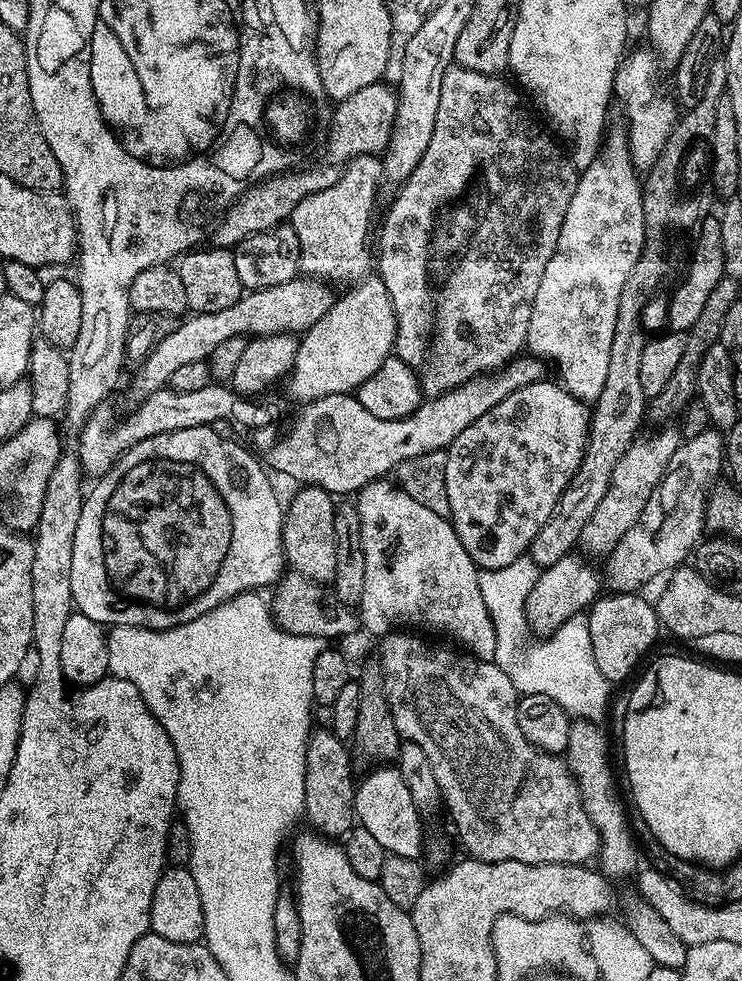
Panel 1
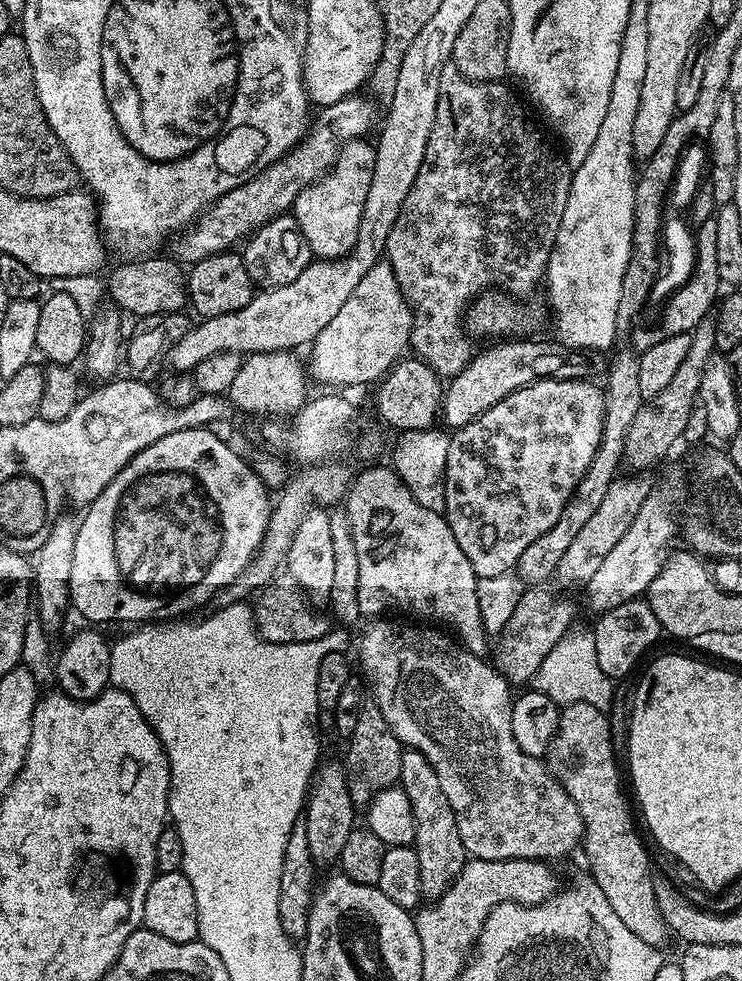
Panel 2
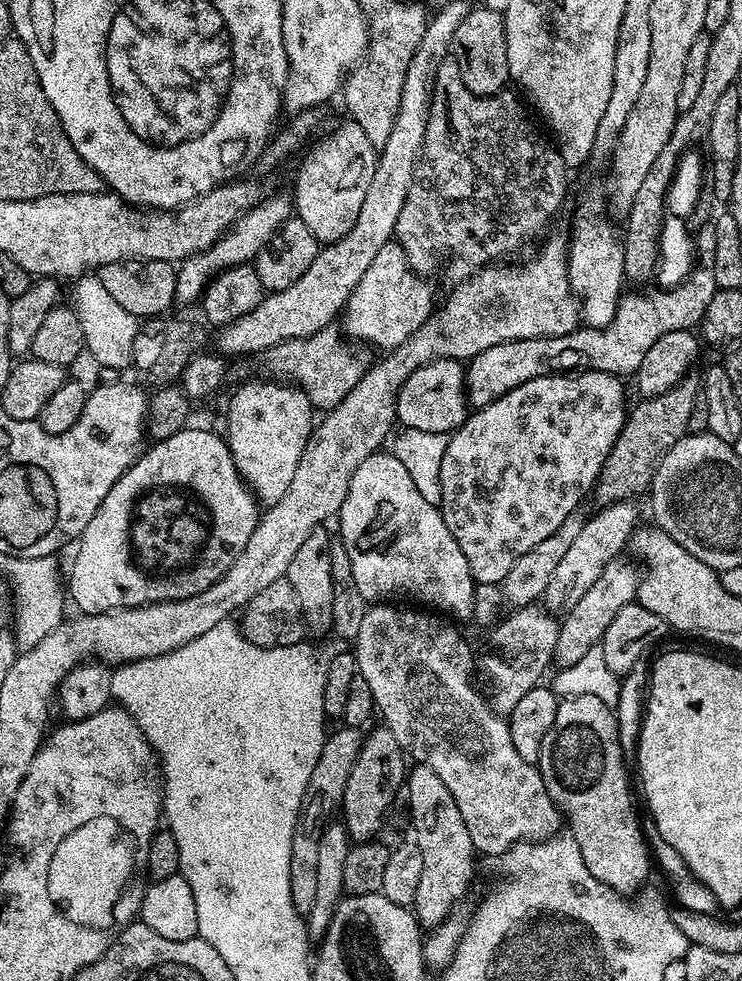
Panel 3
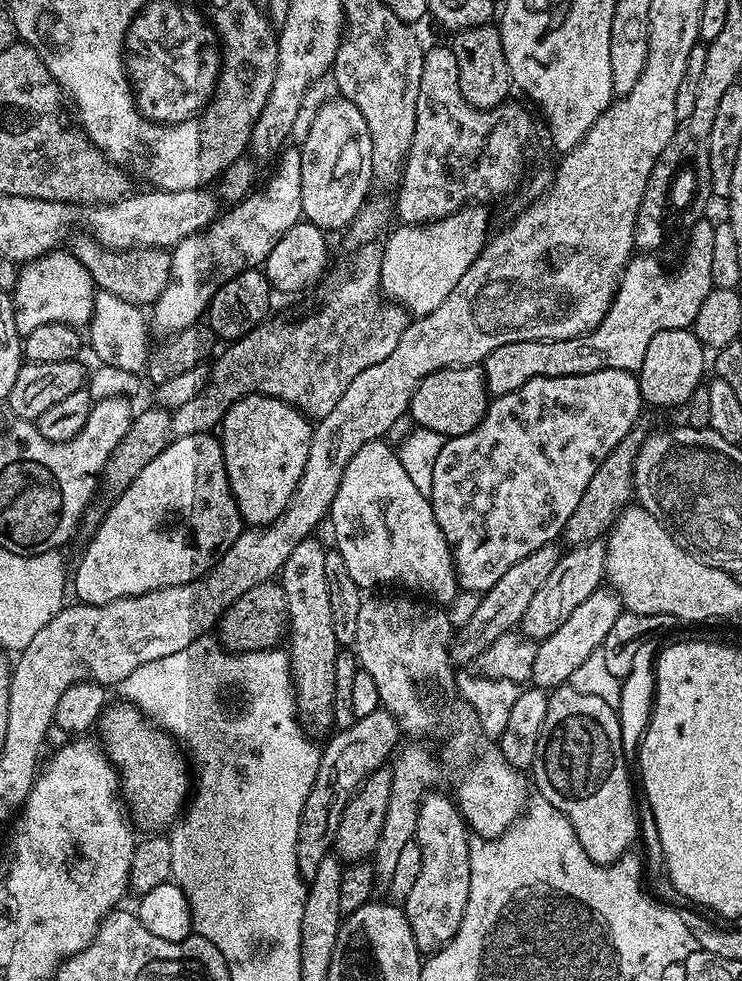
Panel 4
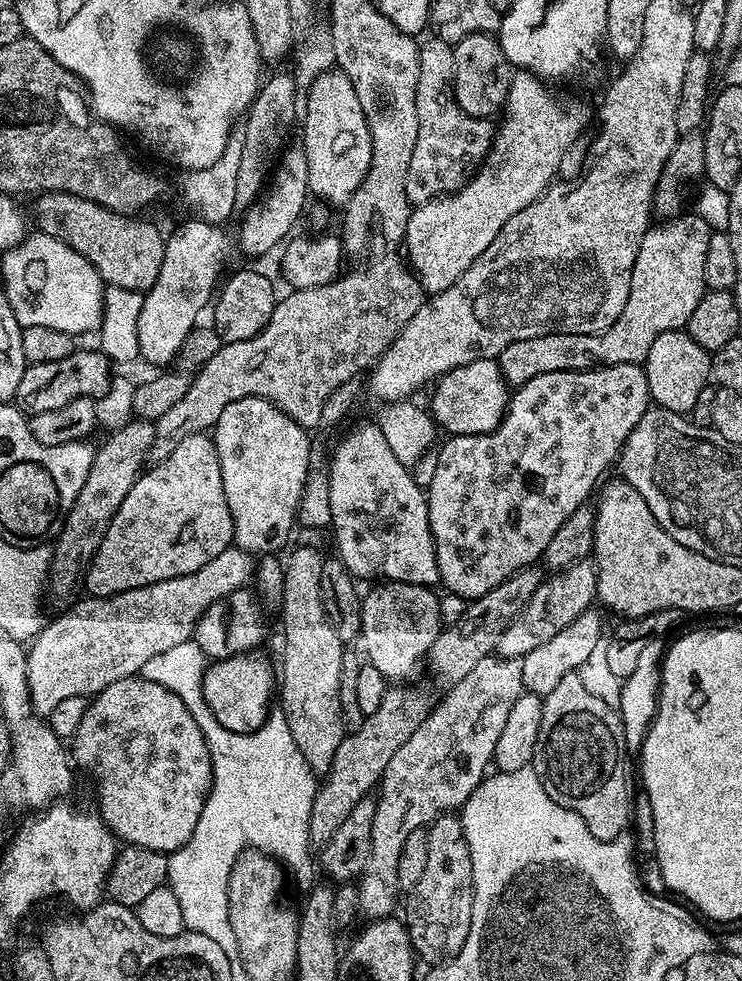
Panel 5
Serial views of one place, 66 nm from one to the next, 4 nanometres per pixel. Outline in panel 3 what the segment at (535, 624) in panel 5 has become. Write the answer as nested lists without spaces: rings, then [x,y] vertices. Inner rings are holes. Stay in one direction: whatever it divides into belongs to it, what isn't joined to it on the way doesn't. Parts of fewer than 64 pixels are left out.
[[[618,500],[603,505],[597,516],[585,519],[582,534],[570,545],[570,551],[564,555],[562,562],[558,562],[558,570],[554,570],[554,578],[550,578],[550,586],[546,586],[542,597],[543,607],[553,614],[566,614],[594,586],[598,574],[612,560],[621,555],[620,552],[629,545],[631,536],[638,526],[640,512],[635,508],[632,500]]]

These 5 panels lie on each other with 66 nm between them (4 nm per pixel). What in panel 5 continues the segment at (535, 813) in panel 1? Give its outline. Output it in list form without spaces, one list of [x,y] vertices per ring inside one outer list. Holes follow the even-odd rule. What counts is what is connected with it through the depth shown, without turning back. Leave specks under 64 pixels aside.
[[[401,580],[380,582],[377,588],[372,588],[368,593],[363,593],[360,602],[361,630],[358,639],[359,646],[364,647],[363,655],[367,663],[372,664],[390,682],[408,682],[416,672],[416,667],[425,663],[430,646],[434,646],[434,640],[438,638],[442,627],[440,617],[439,595],[432,592],[431,587],[422,584],[407,584]]]

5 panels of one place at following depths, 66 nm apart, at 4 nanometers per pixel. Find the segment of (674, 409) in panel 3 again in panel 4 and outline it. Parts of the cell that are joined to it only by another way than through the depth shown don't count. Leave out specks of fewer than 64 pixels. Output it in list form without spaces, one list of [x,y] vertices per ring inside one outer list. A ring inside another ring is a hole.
[[[637,426],[606,454],[602,466],[594,470],[594,478],[590,478],[590,486],[582,490],[582,498],[578,502],[574,514],[570,514],[570,522],[566,522],[562,533],[562,540],[565,545],[575,546],[577,544],[588,544],[591,540],[603,537],[611,529],[612,521],[619,515],[621,508],[625,507],[633,499],[634,481],[632,475],[636,469],[636,459],[640,448],[644,445],[646,432],[643,427]]]

